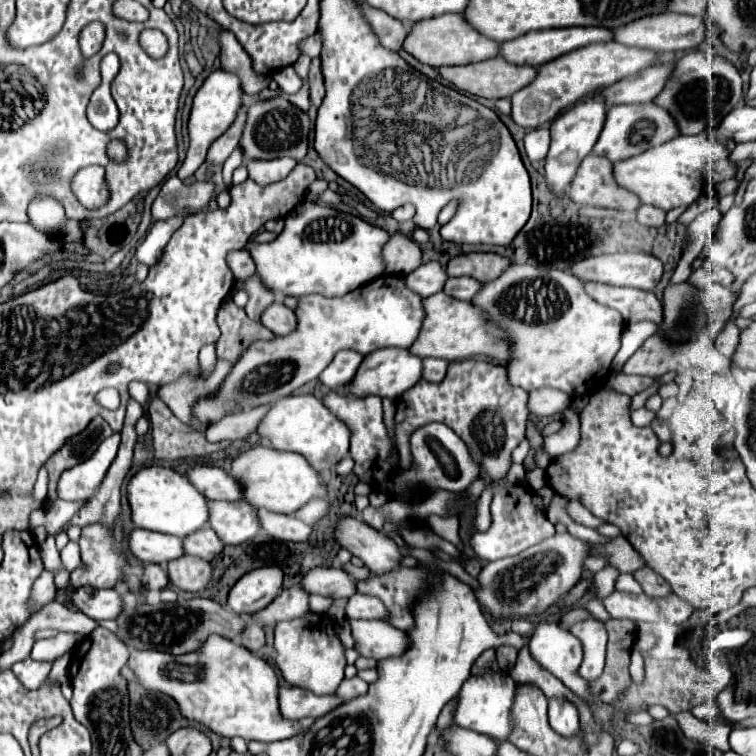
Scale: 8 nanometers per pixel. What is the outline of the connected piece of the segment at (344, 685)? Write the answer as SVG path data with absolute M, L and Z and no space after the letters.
M355 676L355 678L350 679L344 678L336 694L344 703L357 698L357 696L363 696L365 692L367 692L367 682L363 682L359 676Z

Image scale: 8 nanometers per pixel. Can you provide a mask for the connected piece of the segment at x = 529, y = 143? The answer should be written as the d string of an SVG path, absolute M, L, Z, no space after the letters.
M535 128L531 132L525 134L525 152L529 156L531 162L537 162L537 160L543 160L549 152L549 144L551 144L551 138L549 138L549 128Z

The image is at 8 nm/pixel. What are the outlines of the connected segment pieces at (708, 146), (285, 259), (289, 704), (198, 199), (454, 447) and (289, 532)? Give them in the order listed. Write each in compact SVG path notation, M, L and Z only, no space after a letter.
M707 132L695 134L695 136L677 136L661 146L655 146L643 154L631 156L627 160L619 160L615 162L615 180L621 188L629 188L629 192L635 192L635 196L639 196L641 204L651 204L663 210L671 210L677 206L689 206L697 200L697 193L702 193L703 181L705 181L705 170L709 170L709 180L711 184L717 184L725 178L733 178L735 176L735 164L729 162L729 150L723 144L717 144L709 138Z
M303 200L295 212L287 214L283 232L273 242L255 244L251 256L259 278L275 294L297 298L305 294L323 294L335 298L383 274L381 250L387 240L389 234L383 228L355 214Z
M281 688L279 690L279 712L287 720L301 720L305 716L319 718L337 708L341 702L337 696L317 696L303 688Z
M171 176L159 196L153 202L153 220L167 220L189 208L191 214L199 212L209 200L213 198L213 184L211 182L195 182L191 186L183 184L179 176Z
M441 422L425 424L423 428L417 428L411 434L411 446L421 448L421 452L417 452L417 450L413 452L415 464L413 464L413 470L409 472L409 476L405 476L407 486L421 482L429 488L461 492L479 478L479 464L475 464L475 460L471 460L471 454L467 452L467 446L463 444L463 440L459 440L459 436Z
M259 510L259 524L263 524L263 530L277 538L277 540L291 540L291 542L303 542L311 534L311 526L303 524L295 516L287 514L275 514L269 510Z

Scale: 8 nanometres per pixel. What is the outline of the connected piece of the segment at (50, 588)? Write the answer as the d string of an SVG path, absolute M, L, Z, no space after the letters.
M43 572L35 584L33 584L33 590L31 590L31 612L39 612L45 604L49 604L53 598L55 598L55 582L53 582L53 574L51 572Z

